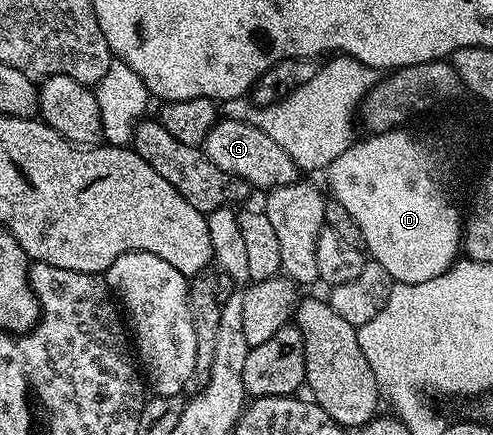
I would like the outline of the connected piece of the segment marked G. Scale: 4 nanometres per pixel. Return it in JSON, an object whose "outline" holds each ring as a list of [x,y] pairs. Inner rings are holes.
{"outline":[[[224,117],[218,120],[206,135],[202,148],[209,160],[226,175],[240,176],[249,186],[263,191],[292,184],[300,177],[300,168],[292,161],[291,155],[280,148],[272,137],[264,133],[261,127],[238,119]]]}

